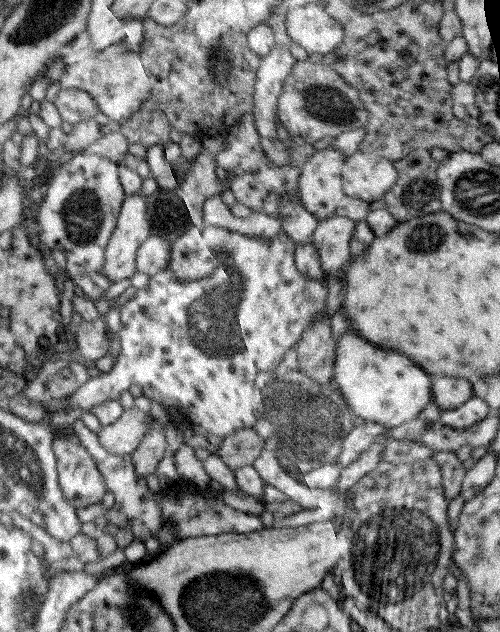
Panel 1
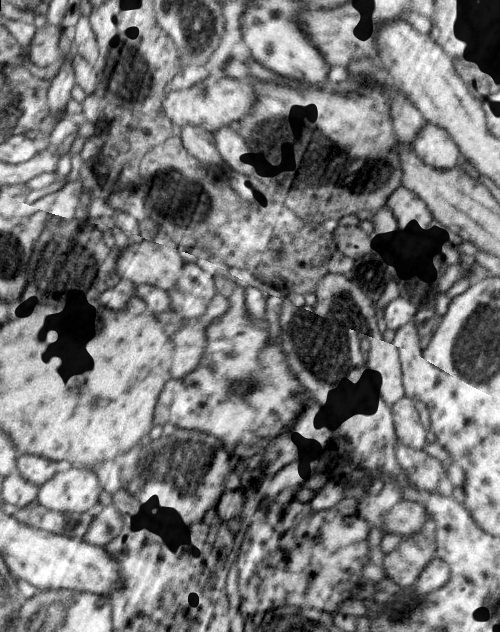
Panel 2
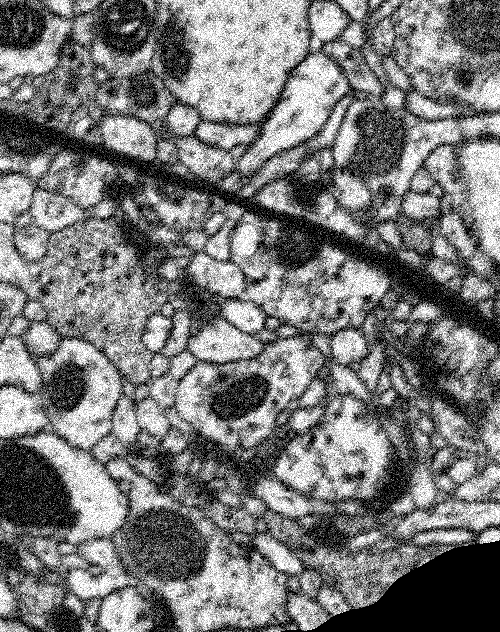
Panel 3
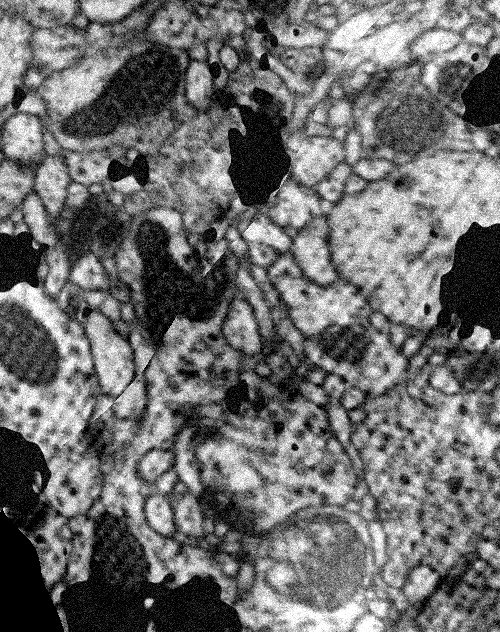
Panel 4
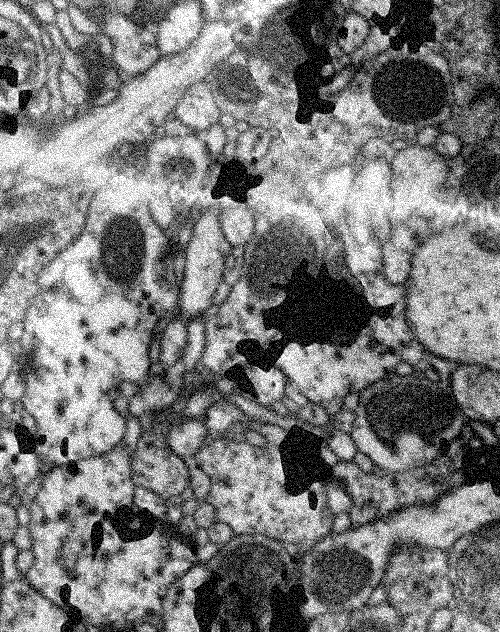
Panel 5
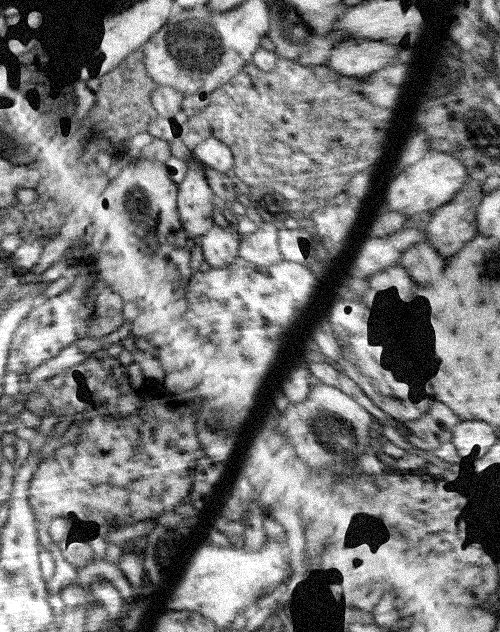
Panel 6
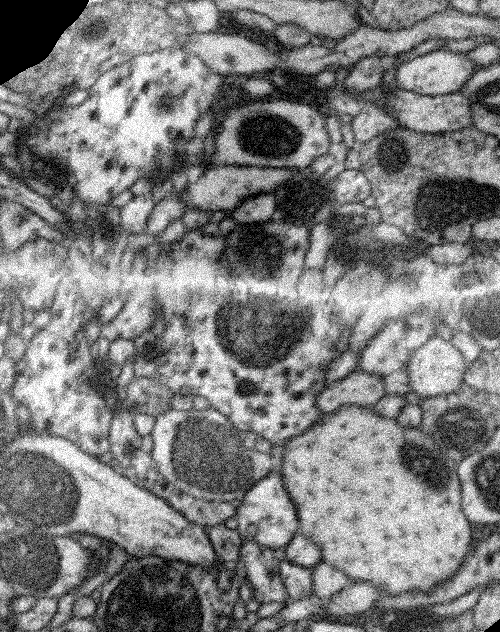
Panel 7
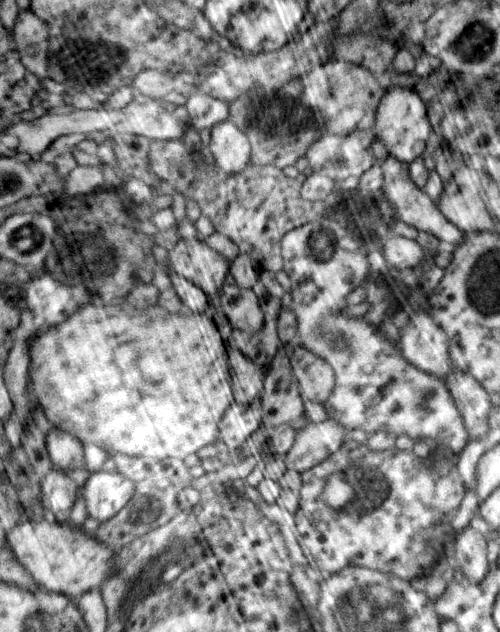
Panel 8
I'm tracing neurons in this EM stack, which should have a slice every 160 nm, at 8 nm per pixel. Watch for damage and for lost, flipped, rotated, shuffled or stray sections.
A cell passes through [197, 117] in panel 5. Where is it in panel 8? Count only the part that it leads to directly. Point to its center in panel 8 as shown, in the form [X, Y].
[413, 207]

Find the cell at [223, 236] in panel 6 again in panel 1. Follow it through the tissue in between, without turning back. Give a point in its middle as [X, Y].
[154, 257]

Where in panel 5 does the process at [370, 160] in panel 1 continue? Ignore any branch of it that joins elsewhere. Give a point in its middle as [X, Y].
[421, 173]

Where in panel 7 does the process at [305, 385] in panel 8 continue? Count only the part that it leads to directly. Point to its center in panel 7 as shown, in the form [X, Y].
[137, 316]

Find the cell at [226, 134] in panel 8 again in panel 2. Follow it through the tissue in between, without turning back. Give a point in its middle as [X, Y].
[234, 153]

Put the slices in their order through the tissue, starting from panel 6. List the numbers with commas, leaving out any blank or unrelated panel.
6, 3, 1, 7, 5, 2, 4, 8

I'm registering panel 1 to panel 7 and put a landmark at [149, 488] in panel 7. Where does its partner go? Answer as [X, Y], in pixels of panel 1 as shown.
[308, 517]

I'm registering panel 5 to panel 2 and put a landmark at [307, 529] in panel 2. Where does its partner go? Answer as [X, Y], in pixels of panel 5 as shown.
[254, 457]

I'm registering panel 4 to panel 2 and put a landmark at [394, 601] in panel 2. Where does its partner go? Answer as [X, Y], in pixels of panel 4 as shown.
[208, 537]

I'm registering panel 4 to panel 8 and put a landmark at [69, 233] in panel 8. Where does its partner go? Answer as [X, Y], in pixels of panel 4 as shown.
[405, 95]

